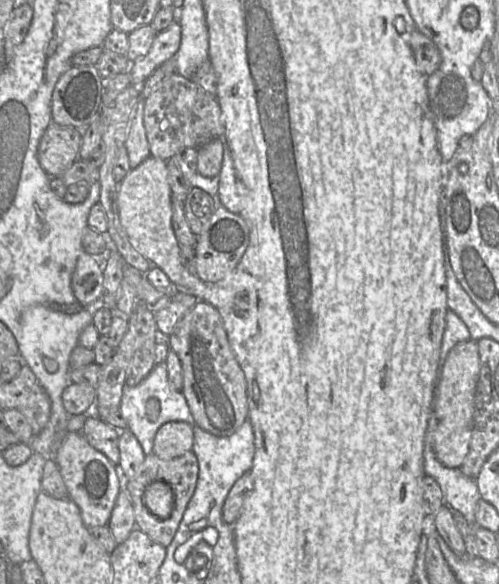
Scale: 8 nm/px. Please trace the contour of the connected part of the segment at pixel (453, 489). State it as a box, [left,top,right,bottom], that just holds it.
[424,435,481,526]

